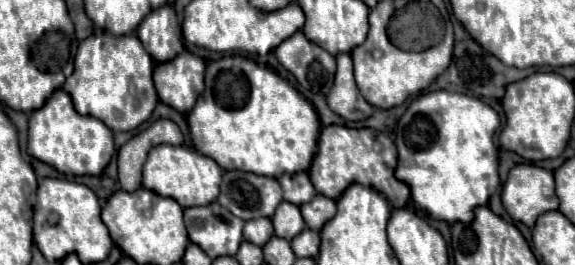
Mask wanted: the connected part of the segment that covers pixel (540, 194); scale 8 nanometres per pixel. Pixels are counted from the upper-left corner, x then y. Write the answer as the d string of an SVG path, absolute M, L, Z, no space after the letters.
M535 164L513 166L503 184L501 200L513 220L533 228L539 214L559 208L553 172Z

